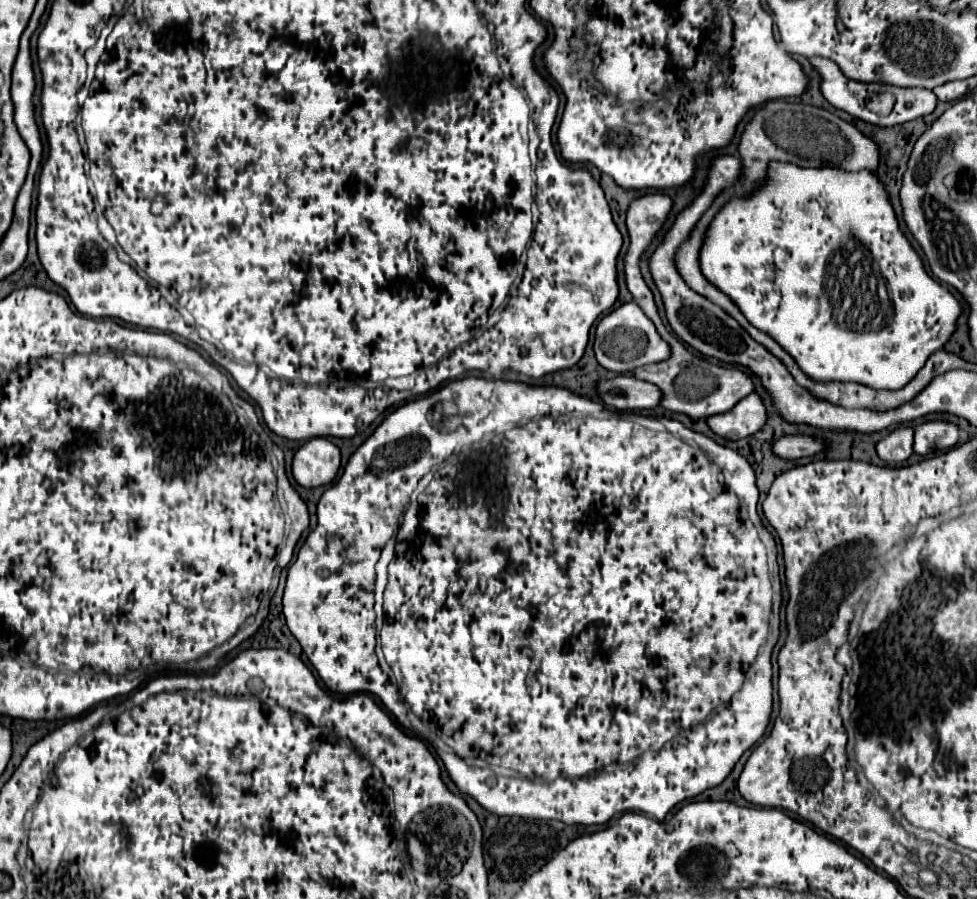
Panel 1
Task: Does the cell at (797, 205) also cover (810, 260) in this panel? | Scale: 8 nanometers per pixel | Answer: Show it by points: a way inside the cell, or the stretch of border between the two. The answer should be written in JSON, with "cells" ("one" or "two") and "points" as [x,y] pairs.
{"cells":"one","points":[[801,232]]}

